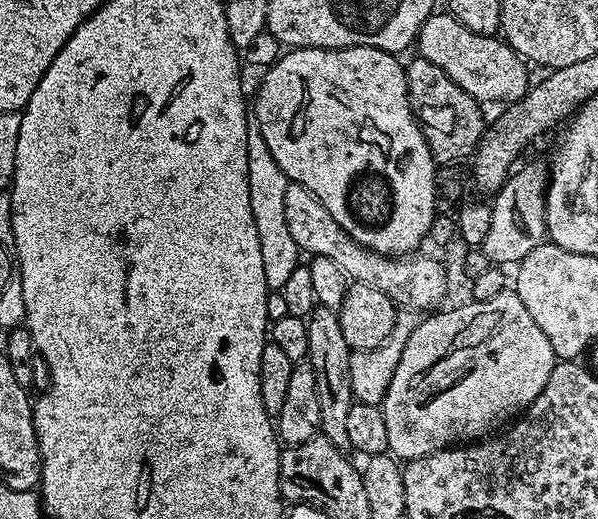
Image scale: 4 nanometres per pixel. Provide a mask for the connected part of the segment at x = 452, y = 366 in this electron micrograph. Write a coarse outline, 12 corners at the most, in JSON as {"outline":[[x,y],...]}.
{"outline":[[513,292],[432,313],[381,403],[396,459],[494,435],[557,359]]}

